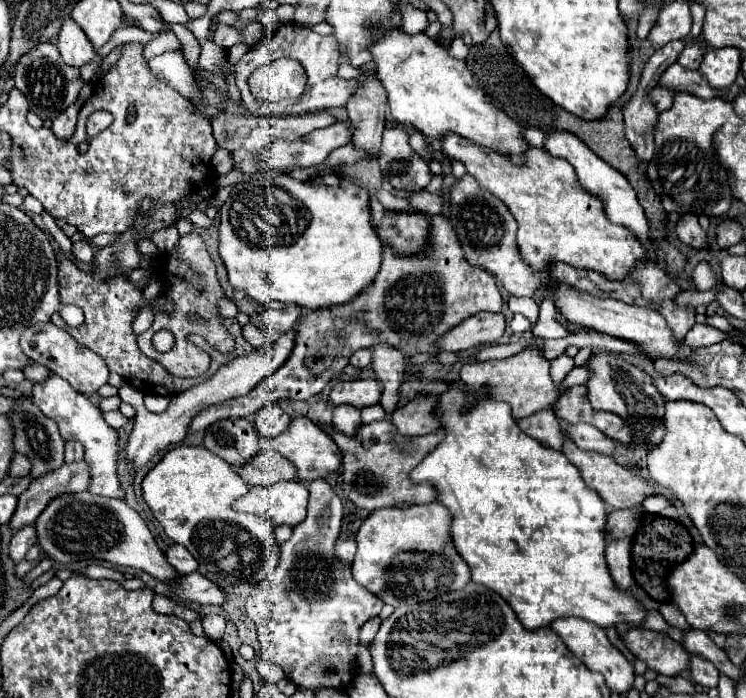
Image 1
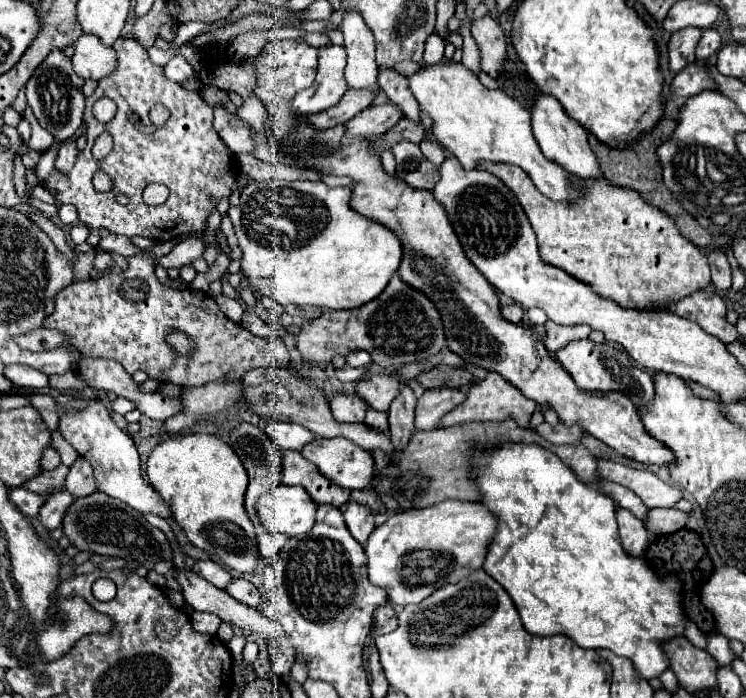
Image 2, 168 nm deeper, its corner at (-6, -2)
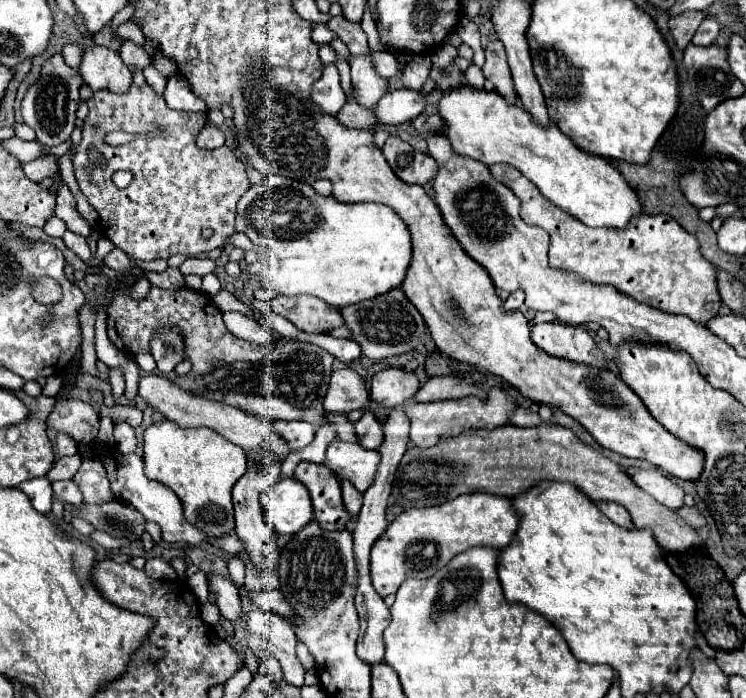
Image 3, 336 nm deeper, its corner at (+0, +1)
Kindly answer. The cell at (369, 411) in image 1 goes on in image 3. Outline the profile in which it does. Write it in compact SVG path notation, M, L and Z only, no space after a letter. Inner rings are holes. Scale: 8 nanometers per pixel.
M366 410L364 416L354 424L354 434L358 436L358 442L364 448L378 448L384 440L384 426L378 422L378 418Z

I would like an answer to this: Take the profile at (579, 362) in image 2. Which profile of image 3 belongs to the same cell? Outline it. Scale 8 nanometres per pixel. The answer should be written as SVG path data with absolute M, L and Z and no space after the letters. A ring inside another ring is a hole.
M558 320L530 324L530 338L538 348L552 352L554 356L564 356L566 360L592 366L604 366L602 352L598 350L590 332L582 326L564 324Z

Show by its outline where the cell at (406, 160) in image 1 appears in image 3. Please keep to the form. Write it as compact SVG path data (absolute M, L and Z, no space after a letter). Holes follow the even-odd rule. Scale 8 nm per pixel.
M388 136L386 144L382 146L382 154L394 174L406 184L426 186L436 176L438 164L428 154L414 150L406 140L398 136Z

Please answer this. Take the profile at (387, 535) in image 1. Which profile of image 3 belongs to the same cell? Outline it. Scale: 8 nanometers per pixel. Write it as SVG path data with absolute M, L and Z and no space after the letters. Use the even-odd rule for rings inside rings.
M488 492L464 494L450 502L444 502L440 506L410 508L410 510L402 512L372 546L372 552L370 552L372 584L374 584L376 592L382 598L386 598L388 594L394 594L406 578L428 578L428 576L432 576L432 572L436 572L436 568L444 568L444 564L448 564L448 560L452 560L452 556L464 552L468 548L474 548L474 546L504 548L512 542L512 538L518 530L518 522L520 522L520 518L518 518L516 508L512 506L512 498L496 496L496 494L488 494Z

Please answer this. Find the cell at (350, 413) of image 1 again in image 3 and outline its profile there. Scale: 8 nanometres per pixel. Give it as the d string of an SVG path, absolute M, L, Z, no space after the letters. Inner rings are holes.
M334 370L328 394L324 398L326 412L352 412L356 408L368 406L368 390L364 386L364 378L350 370Z

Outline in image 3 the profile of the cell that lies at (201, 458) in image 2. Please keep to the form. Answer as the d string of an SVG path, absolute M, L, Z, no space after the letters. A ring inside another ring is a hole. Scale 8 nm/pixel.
M162 420L146 428L144 432L144 472L148 478L168 486L184 504L184 516L194 526L208 532L208 536L224 536L234 530L232 488L246 472L246 450L232 444L216 430L210 428L180 428L172 420Z

